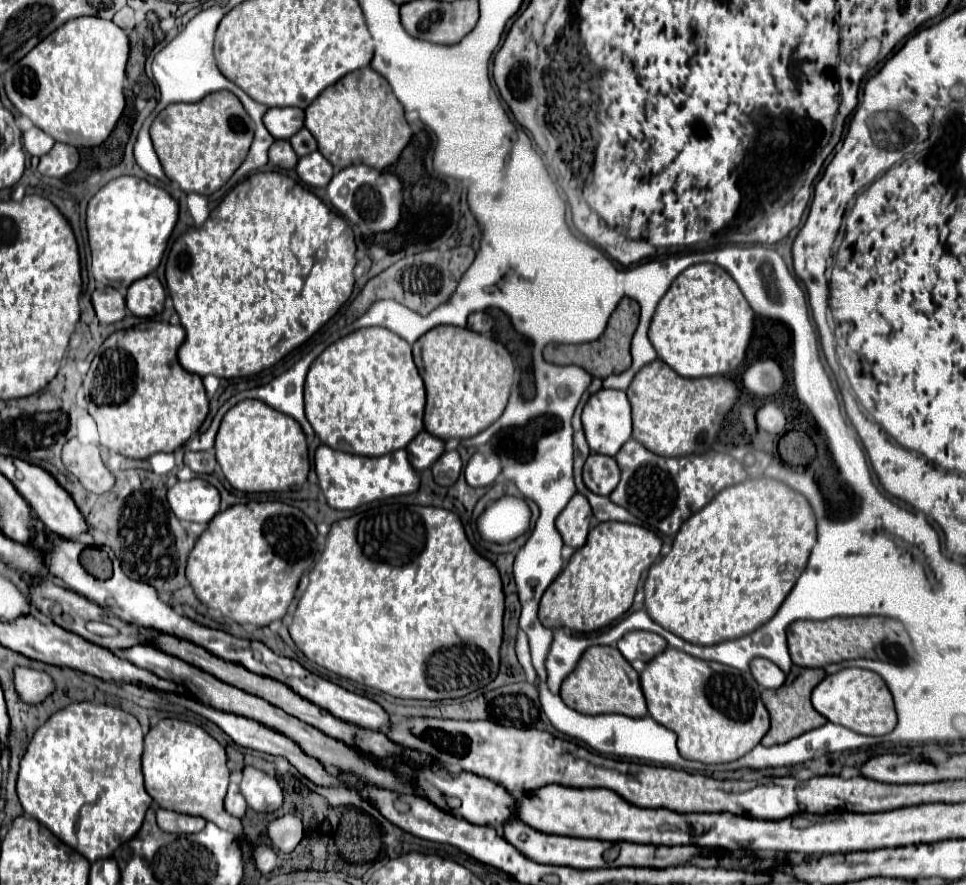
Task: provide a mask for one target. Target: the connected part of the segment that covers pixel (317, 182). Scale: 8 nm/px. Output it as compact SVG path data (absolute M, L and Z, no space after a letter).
M312 152L308 156L302 156L298 160L296 172L304 184L314 186L314 188L316 186L324 188L330 182L330 178L334 176L334 168L330 166L330 162L320 152Z

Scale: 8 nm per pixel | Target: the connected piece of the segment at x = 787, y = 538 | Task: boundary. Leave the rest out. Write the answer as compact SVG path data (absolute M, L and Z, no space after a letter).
M750 478L722 490L678 530L668 556L650 566L644 582L646 612L668 632L692 644L718 644L754 632L768 622L804 572L816 542L816 520L808 500L774 478Z

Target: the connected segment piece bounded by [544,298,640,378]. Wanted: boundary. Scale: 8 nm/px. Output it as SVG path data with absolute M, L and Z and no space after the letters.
M624 298L614 314L610 316L610 322L608 322L608 328L606 332L602 334L602 338L598 338L596 342L592 344L578 344L578 346L564 346L564 344L548 344L544 348L544 360L546 362L552 362L552 364L576 364L576 366L582 366L586 368L592 376L596 378L606 378L610 374L620 374L624 370L630 368L632 364L632 358L630 358L630 340L632 340L632 334L638 326L638 316L640 316L640 306L636 300L632 298Z

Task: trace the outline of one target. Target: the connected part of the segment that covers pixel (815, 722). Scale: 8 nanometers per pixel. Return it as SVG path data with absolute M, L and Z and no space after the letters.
M792 666L790 674L786 676L786 682L776 688L776 690L762 690L762 702L766 706L766 710L770 712L770 730L766 732L766 736L762 738L762 746L774 746L774 744L784 744L788 740L792 740L794 736L800 736L808 730L820 728L826 724L826 718L822 714L818 714L812 704L810 704L810 692L814 690L814 686L824 678L824 670L822 668L800 668L800 666Z

